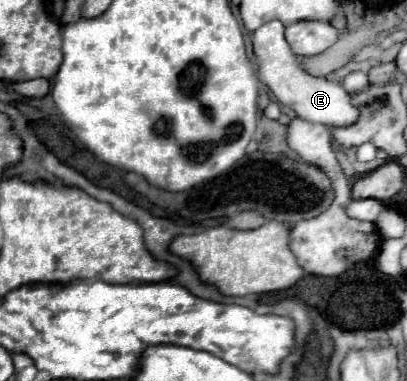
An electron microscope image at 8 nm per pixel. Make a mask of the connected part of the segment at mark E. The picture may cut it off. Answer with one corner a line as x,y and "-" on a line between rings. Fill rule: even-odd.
270,20
264,26
260,26
258,30
254,30
252,48
254,48
256,62
258,62
260,82
264,86
268,86
268,90
274,94
274,98
278,102
292,108
300,118
324,124
328,128
330,126
350,126
358,120
358,110
350,104
348,92
338,82
332,82
326,78
312,78
310,74
306,74
300,68
296,54
292,52
290,44
284,36
284,24
280,20

